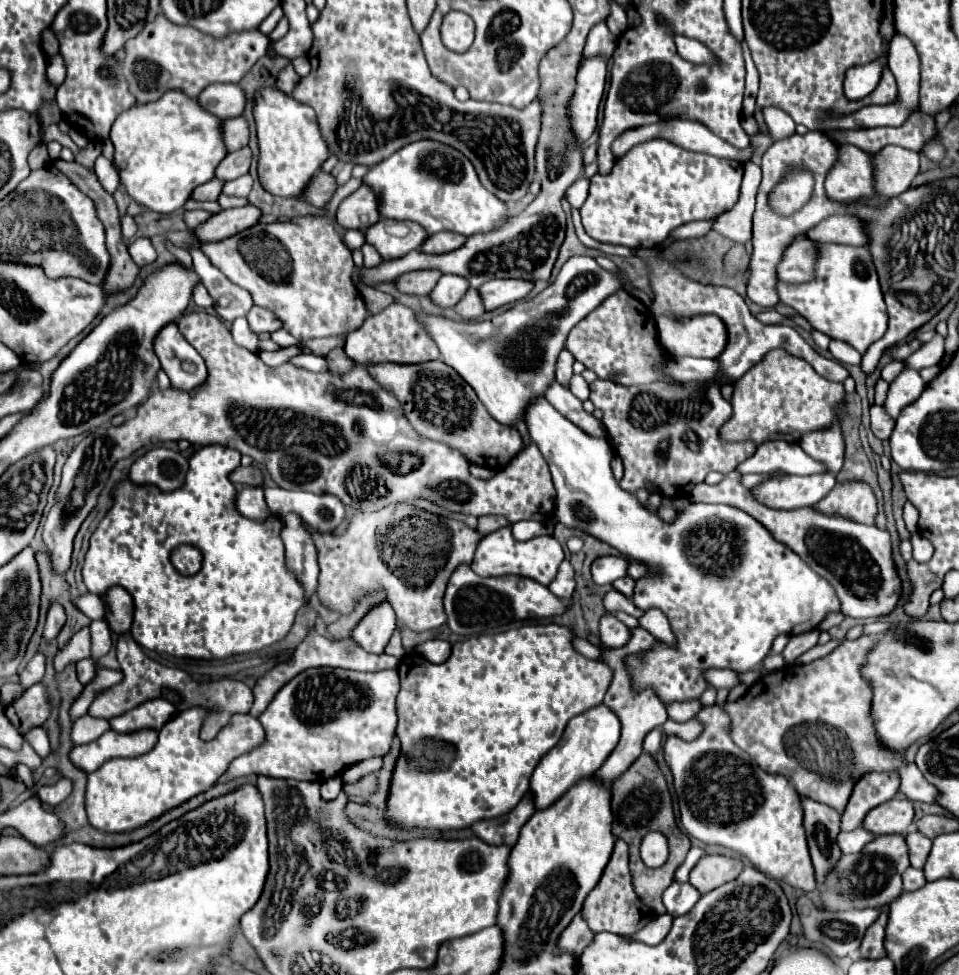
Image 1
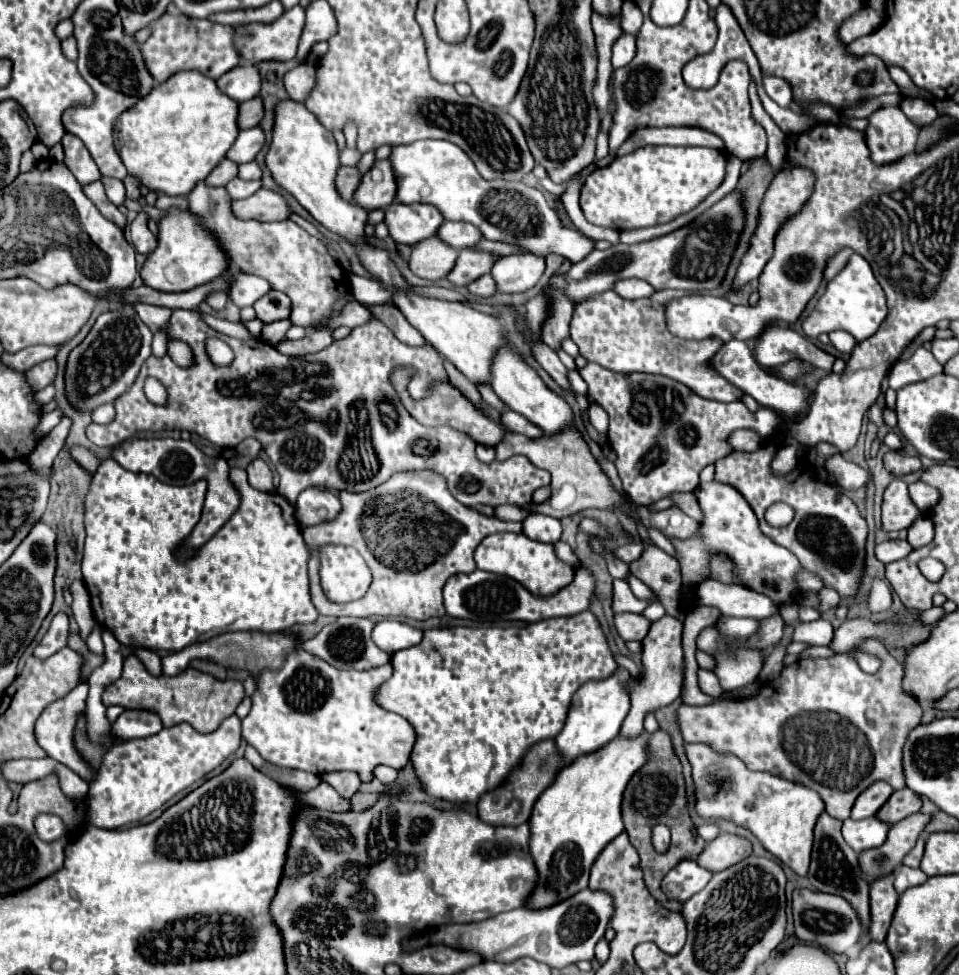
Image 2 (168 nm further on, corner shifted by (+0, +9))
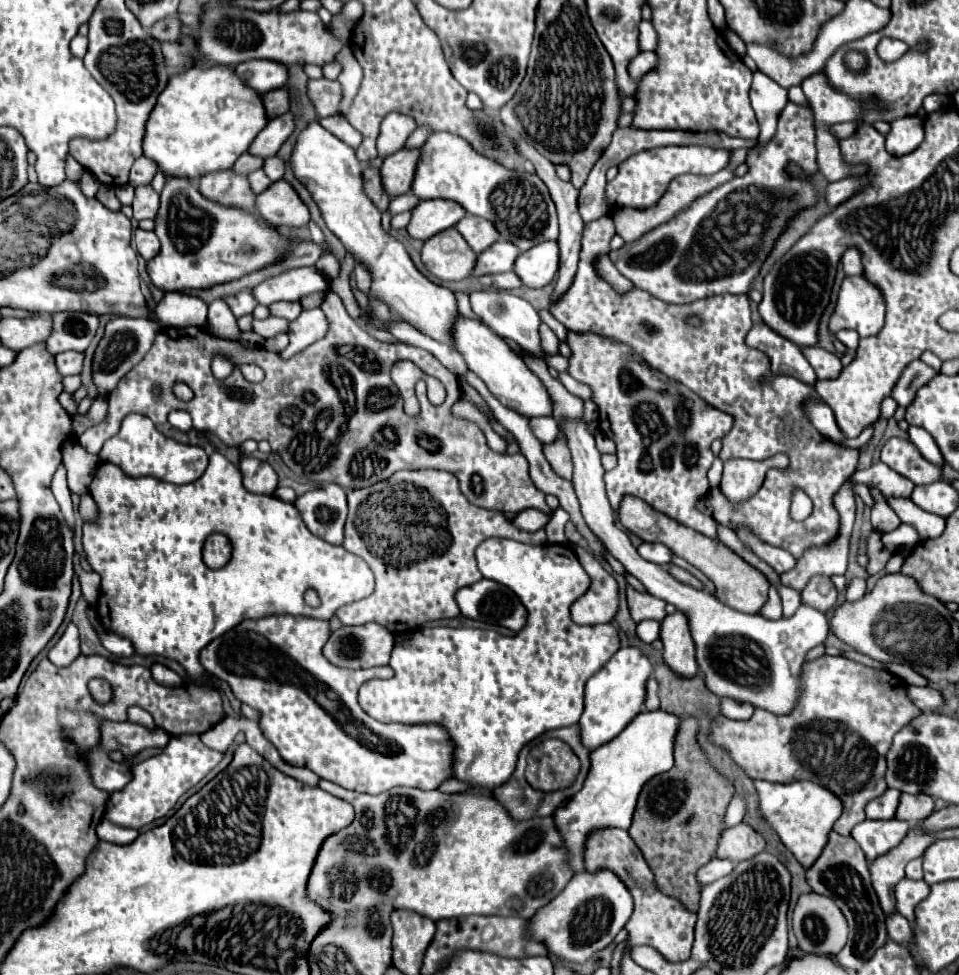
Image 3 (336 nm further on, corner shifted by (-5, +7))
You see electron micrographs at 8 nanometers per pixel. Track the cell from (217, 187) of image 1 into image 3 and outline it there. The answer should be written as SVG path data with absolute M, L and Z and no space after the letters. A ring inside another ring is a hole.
M243 153L243 157L239 157L239 161L235 161L233 171L235 173L241 173L241 175L249 175L255 169L261 169L263 167L263 161L265 161L263 157L255 157L251 153Z

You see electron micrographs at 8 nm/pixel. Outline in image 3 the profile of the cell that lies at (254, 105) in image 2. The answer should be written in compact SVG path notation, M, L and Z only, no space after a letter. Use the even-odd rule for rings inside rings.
M285 87L267 91L267 93L263 95L263 101L265 101L267 113L271 115L271 119L277 117L277 115L283 115L285 111L289 111L289 93L287 93Z

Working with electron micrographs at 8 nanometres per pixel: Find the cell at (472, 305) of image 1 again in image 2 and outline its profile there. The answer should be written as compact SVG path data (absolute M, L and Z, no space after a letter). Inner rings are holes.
M482 275L480 279L472 281L468 285L468 291L474 295L474 297L492 297L496 293L496 283L490 275Z

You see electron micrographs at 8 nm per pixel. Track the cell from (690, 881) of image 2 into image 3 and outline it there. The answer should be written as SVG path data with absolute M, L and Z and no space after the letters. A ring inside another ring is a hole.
M713 859L711 863L707 863L705 867L701 867L699 871L697 871L697 879L699 879L699 883L701 885L707 885L707 883L713 883L713 881L717 881L717 879L721 879L721 877L725 877L725 875L729 875L731 871L733 871L733 863L731 861L727 861L727 859Z

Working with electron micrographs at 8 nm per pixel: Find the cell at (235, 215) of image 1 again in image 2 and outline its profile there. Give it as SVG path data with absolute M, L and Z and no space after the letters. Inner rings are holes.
M258 189L254 195L232 201L232 213L238 219L256 219L256 221L280 221L288 219L290 209L280 193L270 189Z

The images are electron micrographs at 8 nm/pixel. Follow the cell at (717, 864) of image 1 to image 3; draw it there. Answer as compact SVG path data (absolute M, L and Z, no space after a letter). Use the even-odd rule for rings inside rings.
M739 823L735 827L729 827L721 833L717 857L731 859L733 863L739 863L743 859L755 857L765 849L765 839L761 833L757 833L751 825Z

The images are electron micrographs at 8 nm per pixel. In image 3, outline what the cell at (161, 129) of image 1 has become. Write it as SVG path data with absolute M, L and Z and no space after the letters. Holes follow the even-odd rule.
M211 65L211 67L191 67L185 73L173 75L159 95L157 105L147 121L147 133L143 141L143 155L157 161L165 175L199 179L205 173L231 169L233 163L243 155L257 133L269 123L267 111L263 107L263 99L255 93L247 83L243 83L233 67L227 65Z

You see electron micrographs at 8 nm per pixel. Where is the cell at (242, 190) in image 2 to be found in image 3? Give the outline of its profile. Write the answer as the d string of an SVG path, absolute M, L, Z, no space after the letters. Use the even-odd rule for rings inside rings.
M257 169L255 173L249 173L249 183L251 183L251 189L253 189L257 195L263 193L263 191L271 185L269 177L263 175L263 169Z

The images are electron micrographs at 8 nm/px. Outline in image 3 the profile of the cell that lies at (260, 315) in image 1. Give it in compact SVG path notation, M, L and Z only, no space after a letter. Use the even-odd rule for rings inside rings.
M279 301L279 303L273 303L269 309L271 309L271 315L283 317L283 319L287 319L287 321L297 319L299 313L303 311L303 307L301 307L299 301Z

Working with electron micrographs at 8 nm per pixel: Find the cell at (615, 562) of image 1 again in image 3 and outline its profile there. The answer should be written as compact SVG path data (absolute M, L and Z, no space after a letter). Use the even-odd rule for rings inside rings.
M641 543L641 547L637 549L639 555L651 563L657 565L669 565L673 559L673 553L669 547L661 545L661 543Z

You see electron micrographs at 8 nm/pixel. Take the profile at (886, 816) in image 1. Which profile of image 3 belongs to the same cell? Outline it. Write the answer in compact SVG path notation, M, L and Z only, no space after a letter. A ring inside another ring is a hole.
M919 793L919 795L901 795L901 803L897 809L897 819L907 823L919 823L933 813L933 797Z

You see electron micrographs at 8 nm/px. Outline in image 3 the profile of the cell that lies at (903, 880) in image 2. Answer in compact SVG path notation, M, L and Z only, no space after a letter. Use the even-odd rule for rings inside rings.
M901 879L899 885L895 887L895 901L897 901L897 911L909 919L915 921L915 907L929 895L929 885L925 881L909 881Z

